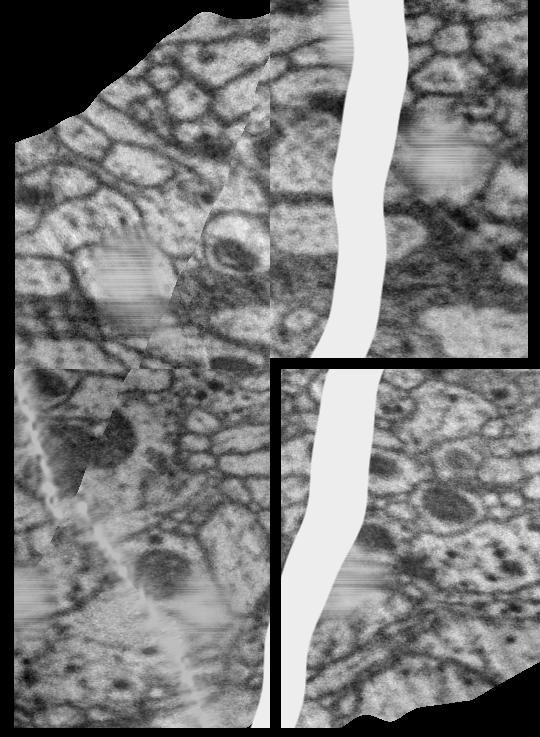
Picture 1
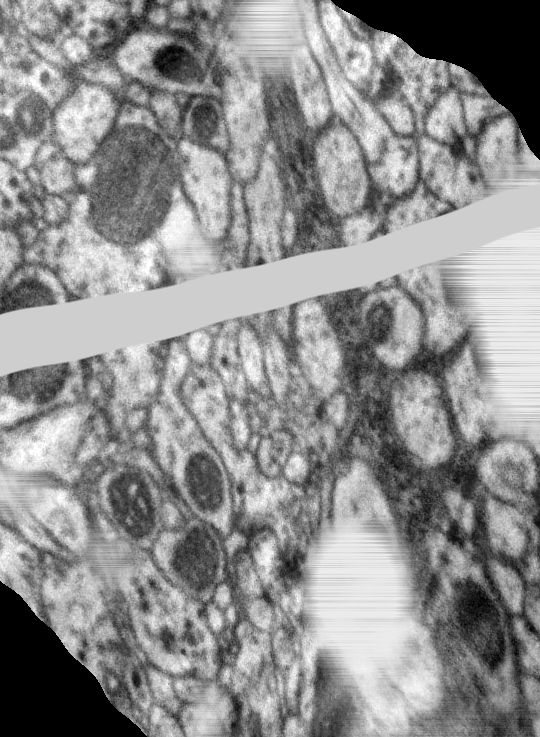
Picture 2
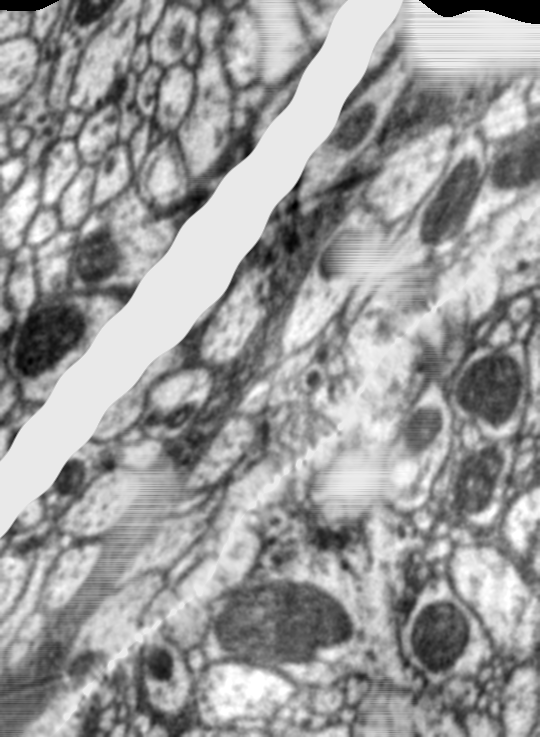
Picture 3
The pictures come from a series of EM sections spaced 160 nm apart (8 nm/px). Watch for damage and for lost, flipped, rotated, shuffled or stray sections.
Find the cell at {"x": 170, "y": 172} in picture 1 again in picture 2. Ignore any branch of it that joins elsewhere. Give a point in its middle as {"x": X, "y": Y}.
{"x": 448, "y": 175}

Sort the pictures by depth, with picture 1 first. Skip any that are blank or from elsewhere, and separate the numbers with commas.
1, 2, 3

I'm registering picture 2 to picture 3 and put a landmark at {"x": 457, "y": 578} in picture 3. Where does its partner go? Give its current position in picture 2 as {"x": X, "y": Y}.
{"x": 59, "y": 426}

